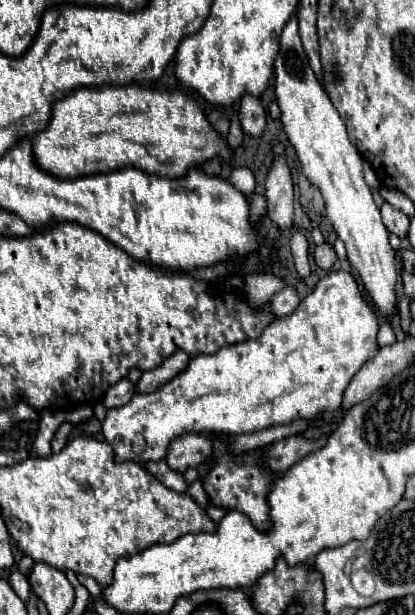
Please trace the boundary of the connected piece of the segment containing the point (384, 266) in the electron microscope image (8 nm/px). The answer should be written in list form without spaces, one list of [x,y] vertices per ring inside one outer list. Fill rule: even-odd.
[[[292,17],[282,31],[280,53],[274,61],[274,73],[276,73],[274,91],[282,111],[280,115],[282,129],[290,145],[296,149],[298,159],[302,159],[302,173],[324,195],[328,219],[334,225],[338,237],[344,241],[348,259],[356,269],[358,277],[362,279],[372,303],[382,315],[392,317],[394,313],[398,313],[396,309],[398,273],[394,257],[396,253],[388,243],[388,231],[382,223],[380,209],[372,201],[372,191],[364,183],[362,155],[350,143],[340,113],[332,105],[330,97],[322,89],[320,81],[316,79],[308,63],[308,57],[298,37],[296,17]],[[342,171],[346,173],[342,175]]]

